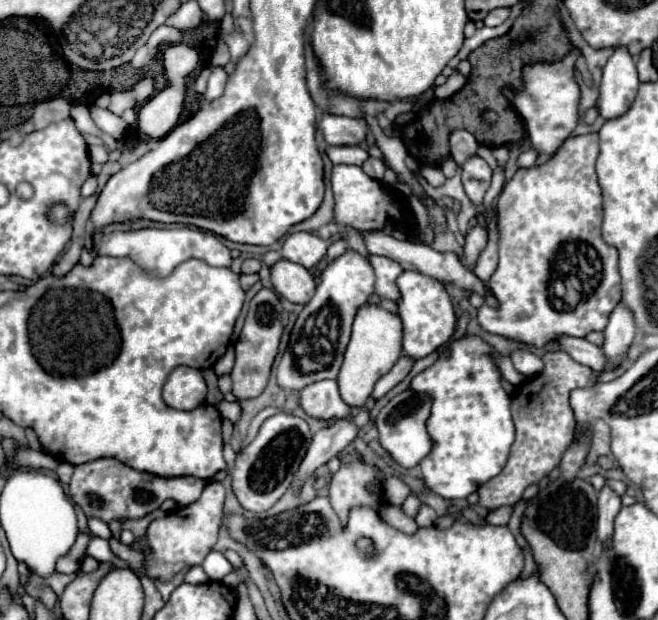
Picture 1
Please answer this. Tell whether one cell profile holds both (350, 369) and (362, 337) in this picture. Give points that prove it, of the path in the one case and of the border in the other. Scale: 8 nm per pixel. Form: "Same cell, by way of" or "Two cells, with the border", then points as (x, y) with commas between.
Same cell, by way of (358, 353)

